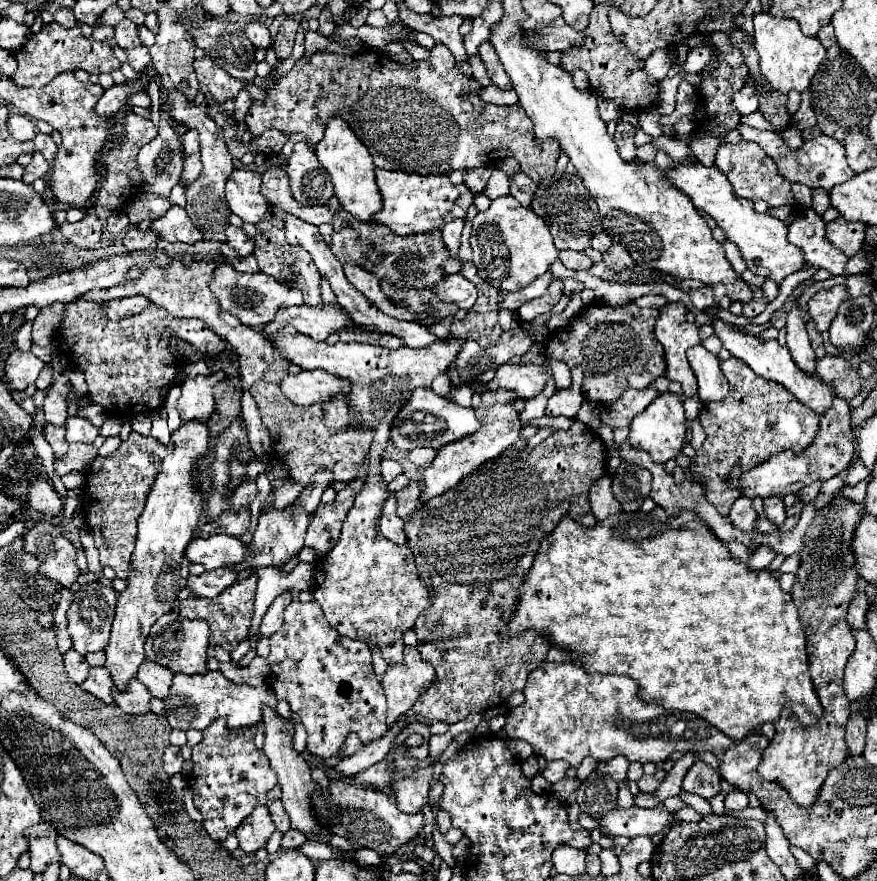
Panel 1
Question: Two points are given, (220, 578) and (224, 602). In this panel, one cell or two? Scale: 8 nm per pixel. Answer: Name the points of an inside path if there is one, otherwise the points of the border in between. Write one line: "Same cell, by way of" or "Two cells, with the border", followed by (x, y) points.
Two cells, with the border (197, 597), (217, 597), (219, 593), (225, 592), (225, 589), (232, 587), (233, 584), (236, 583), (236, 581)

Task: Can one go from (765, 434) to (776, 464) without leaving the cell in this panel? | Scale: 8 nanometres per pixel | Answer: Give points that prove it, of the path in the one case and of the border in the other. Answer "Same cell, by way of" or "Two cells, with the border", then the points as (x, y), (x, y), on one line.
Two cells, with the border (749, 470), (753, 465), (767, 461), (772, 454), (777, 454), (782, 450), (790, 450), (794, 454), (802, 453)

